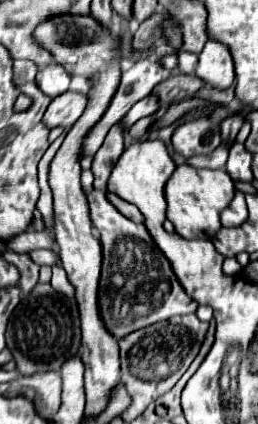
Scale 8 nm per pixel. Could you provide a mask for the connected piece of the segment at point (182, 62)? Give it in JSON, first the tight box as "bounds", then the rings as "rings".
{"bounds":[179,52,197,74],"rings":[[[179,52],[179,72],[193,74],[197,66],[197,54],[191,52]]]}

